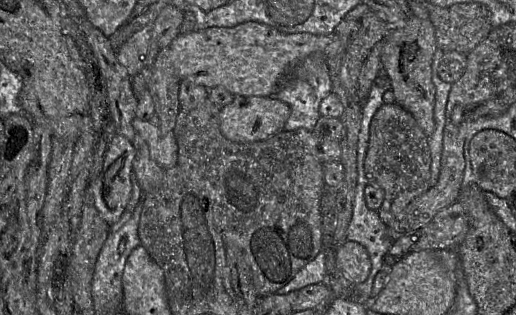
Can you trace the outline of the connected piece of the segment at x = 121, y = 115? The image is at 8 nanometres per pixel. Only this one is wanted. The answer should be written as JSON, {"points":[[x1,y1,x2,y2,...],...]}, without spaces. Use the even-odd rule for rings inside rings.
{"points":[[87,19,81,21,81,31,85,35,86,41,91,48,102,78,104,79,110,119,115,125,115,133,124,136,133,143,135,131,132,126,132,120,136,117,135,113,138,99,132,91,132,77,128,75,126,69,118,62,108,37,106,37,99,29,93,27]]}

